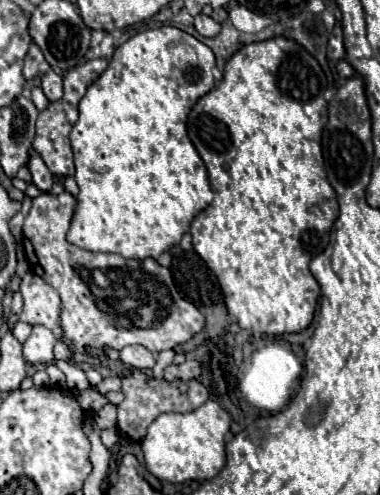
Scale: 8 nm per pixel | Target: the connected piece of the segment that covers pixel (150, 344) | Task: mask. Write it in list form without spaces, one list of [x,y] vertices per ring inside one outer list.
[[[62,191],[60,195],[42,193],[32,199],[30,213],[24,219],[24,249],[28,263],[36,275],[40,275],[48,285],[52,285],[62,299],[62,329],[66,339],[76,347],[94,347],[94,349],[124,349],[126,345],[138,343],[148,347],[152,353],[162,349],[174,349],[180,343],[190,341],[204,327],[204,315],[186,299],[180,297],[170,269],[156,263],[156,259],[124,259],[114,253],[92,253],[80,247],[74,247],[66,241],[66,233],[70,229],[72,217],[76,213],[76,197]]]

